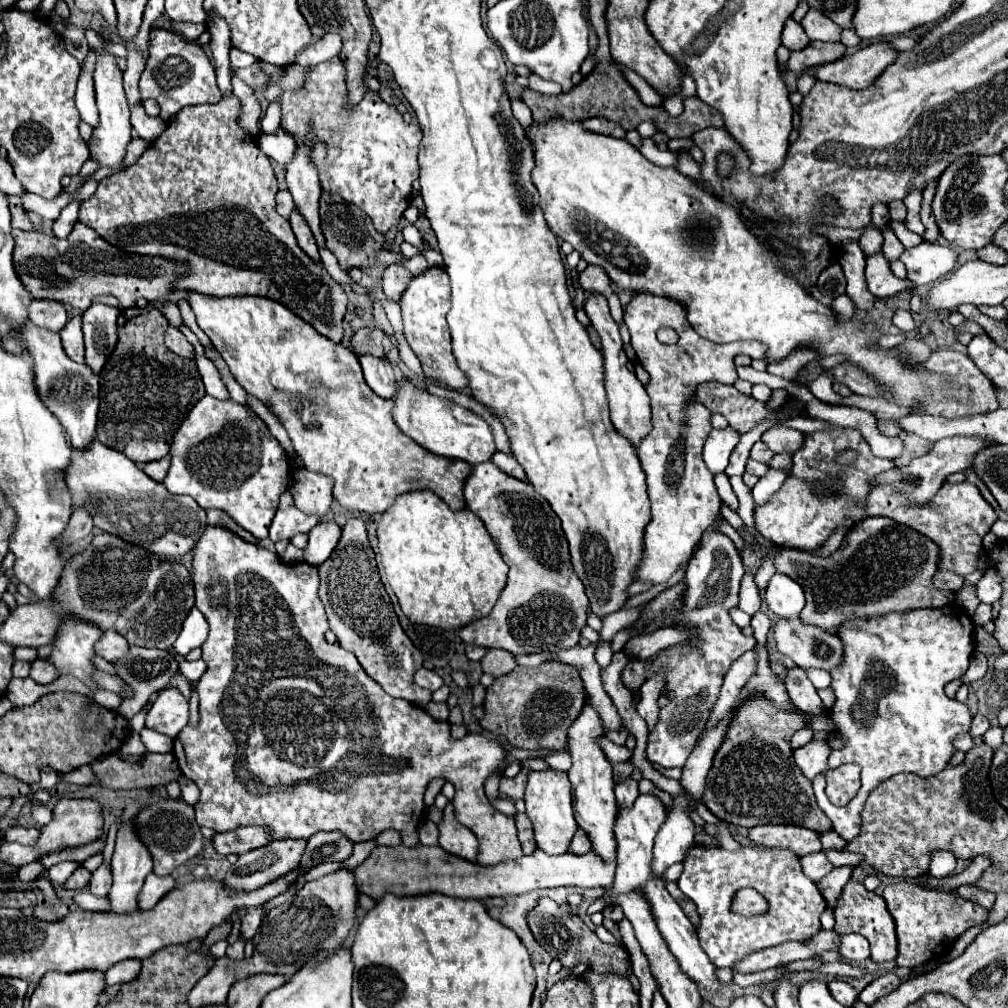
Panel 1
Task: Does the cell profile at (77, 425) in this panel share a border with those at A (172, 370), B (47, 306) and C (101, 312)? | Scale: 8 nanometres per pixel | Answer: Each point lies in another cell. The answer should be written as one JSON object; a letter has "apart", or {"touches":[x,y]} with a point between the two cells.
{"A":{"touches":[98,406]},"B":{"touches":[43,327]},"C":{"touches":[91,369]}}

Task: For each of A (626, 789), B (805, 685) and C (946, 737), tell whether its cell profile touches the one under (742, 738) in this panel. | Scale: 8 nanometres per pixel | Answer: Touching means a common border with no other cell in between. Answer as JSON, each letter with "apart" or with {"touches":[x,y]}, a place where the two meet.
{"A":"apart","B":{"touches":[802,710]},"C":{"touches":[819,806]}}

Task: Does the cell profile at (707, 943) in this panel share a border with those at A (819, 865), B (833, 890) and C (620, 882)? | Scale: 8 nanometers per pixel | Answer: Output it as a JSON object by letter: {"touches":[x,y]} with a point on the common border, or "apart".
{"A":{"touches":[804,873]},"B":{"touches":[821,894]},"C":{"touches":[703,949]}}

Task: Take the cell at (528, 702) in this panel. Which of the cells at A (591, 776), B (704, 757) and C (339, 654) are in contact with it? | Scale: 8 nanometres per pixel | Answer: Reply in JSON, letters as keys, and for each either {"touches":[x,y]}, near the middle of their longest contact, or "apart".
{"A":{"touches":[574,721]},"B":"apart","C":{"touches":[496,738]}}

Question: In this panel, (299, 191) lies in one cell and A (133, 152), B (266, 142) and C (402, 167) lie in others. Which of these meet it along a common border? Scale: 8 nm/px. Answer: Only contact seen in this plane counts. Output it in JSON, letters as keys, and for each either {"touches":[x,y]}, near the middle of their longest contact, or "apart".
{"A":"apart","B":{"touches":[292,157]},"C":{"touches":[313,165]}}

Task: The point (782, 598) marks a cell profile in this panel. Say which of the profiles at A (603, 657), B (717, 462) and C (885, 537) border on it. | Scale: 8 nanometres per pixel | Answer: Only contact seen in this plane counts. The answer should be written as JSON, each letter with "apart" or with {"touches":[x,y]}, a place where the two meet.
{"A":"apart","B":"apart","C":{"touches":[799,585]}}

